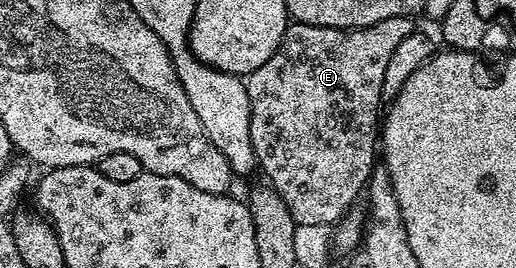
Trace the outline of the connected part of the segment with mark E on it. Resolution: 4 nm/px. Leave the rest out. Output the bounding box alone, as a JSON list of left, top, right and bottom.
[245,16,417,227]

